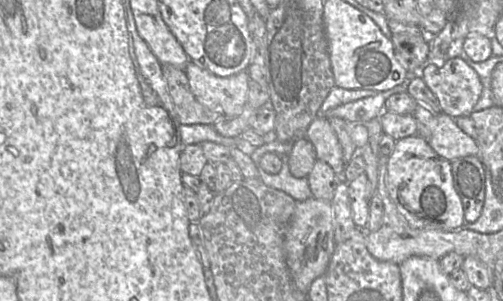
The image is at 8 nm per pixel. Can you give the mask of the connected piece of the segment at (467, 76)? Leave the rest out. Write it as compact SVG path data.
M462 57L424 66L415 76L420 76L439 101L441 112L456 119L470 116L481 97L483 85L477 72Z

